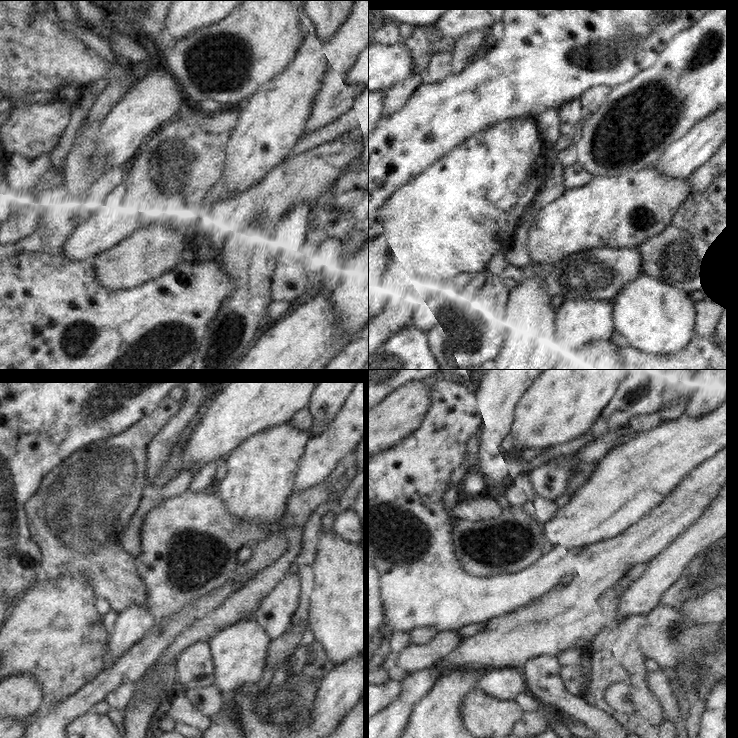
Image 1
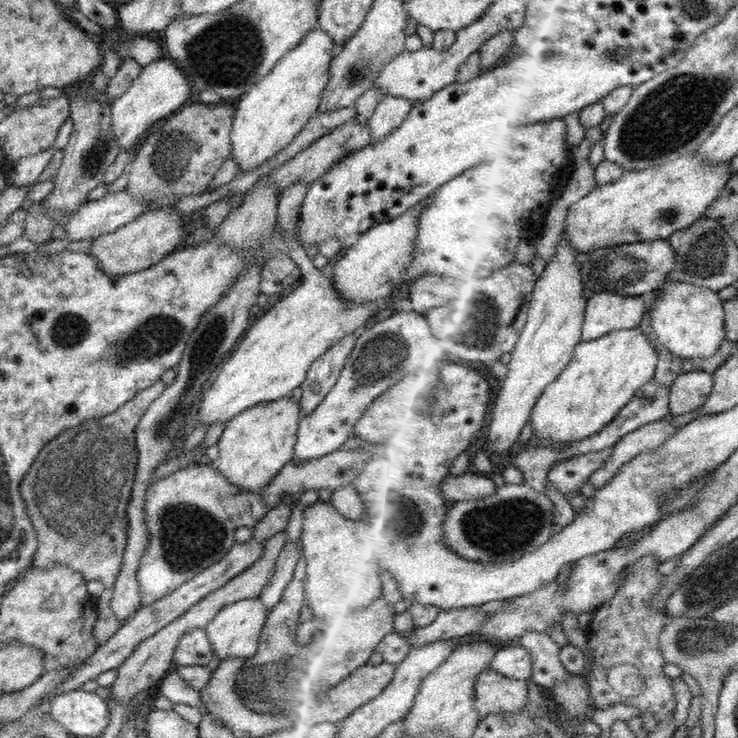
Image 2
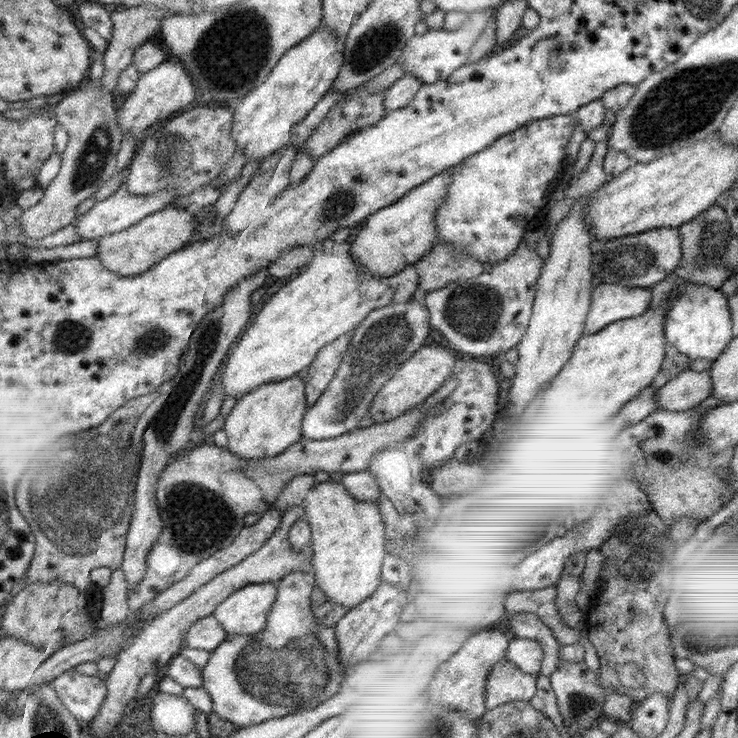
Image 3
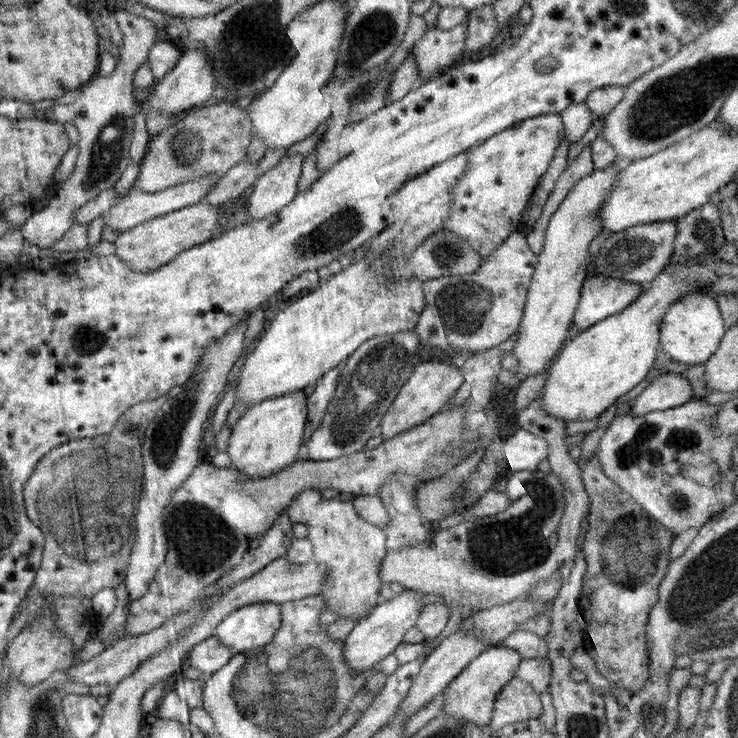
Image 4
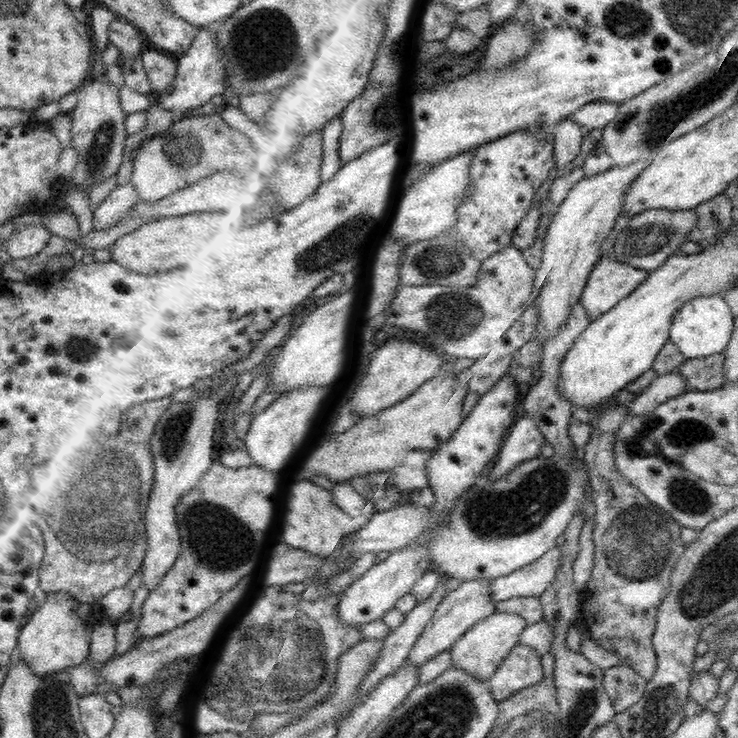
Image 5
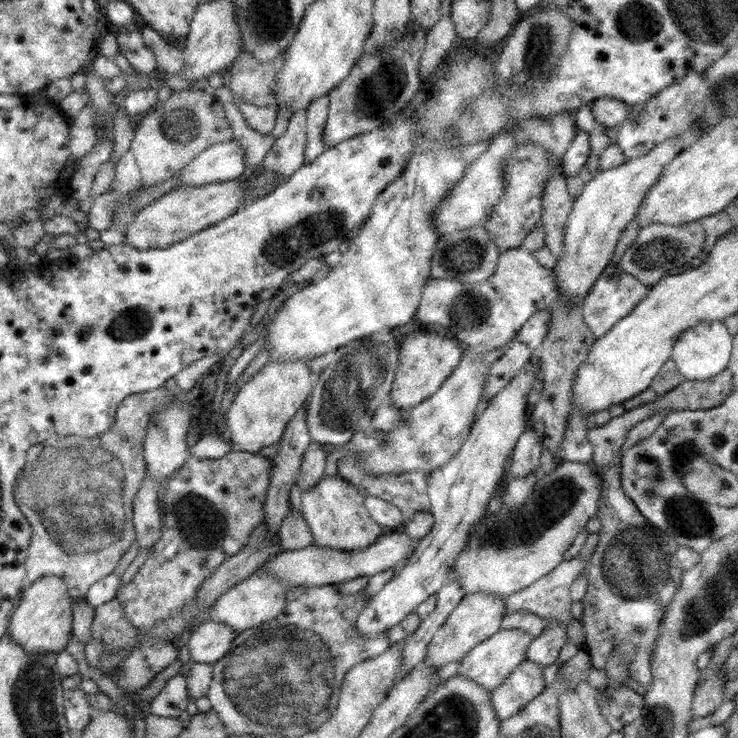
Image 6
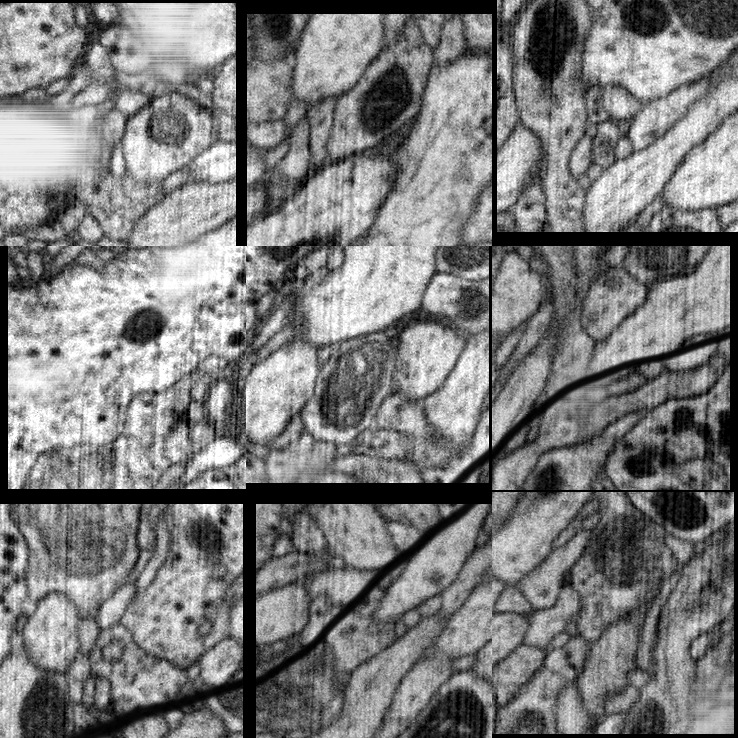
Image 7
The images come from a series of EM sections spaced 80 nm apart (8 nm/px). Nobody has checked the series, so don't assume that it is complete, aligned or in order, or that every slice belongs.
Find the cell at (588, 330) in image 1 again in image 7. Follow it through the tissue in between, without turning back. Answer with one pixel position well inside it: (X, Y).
(615, 294)

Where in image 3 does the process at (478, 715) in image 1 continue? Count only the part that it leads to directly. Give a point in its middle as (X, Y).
(505, 683)

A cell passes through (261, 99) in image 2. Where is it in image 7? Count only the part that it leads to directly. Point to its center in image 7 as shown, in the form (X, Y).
(341, 37)

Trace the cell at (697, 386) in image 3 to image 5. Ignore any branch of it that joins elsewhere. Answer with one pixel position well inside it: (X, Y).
(668, 385)

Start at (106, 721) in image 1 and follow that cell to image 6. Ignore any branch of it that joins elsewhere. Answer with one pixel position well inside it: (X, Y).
(78, 714)

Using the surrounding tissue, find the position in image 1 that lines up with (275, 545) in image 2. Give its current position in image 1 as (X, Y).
(283, 566)

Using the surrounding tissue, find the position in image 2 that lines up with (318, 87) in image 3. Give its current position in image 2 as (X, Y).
(311, 103)

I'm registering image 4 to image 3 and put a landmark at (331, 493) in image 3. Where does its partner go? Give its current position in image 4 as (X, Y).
(332, 515)

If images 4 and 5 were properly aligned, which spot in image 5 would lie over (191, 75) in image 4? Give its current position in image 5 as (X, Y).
(186, 84)

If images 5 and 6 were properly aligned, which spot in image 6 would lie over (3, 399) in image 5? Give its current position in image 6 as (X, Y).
(7, 381)

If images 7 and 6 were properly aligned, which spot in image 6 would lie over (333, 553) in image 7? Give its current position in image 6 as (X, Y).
(316, 531)

